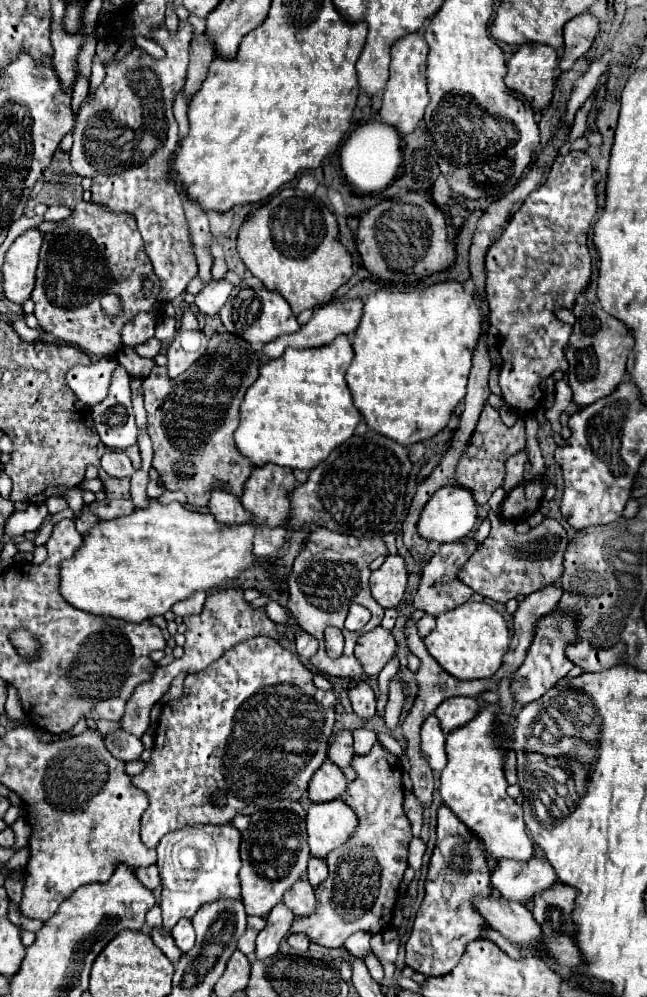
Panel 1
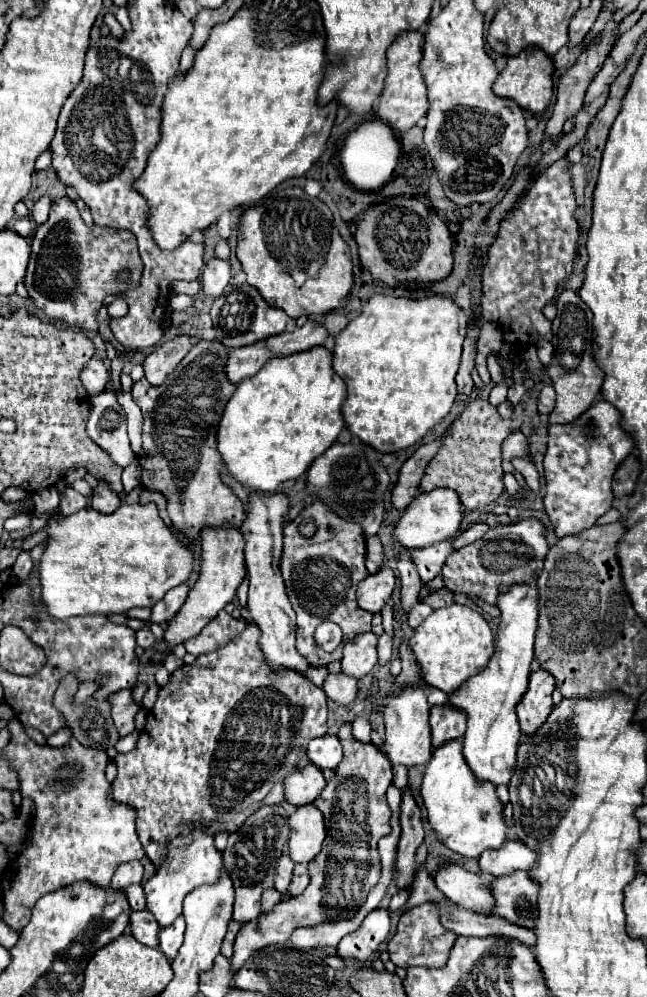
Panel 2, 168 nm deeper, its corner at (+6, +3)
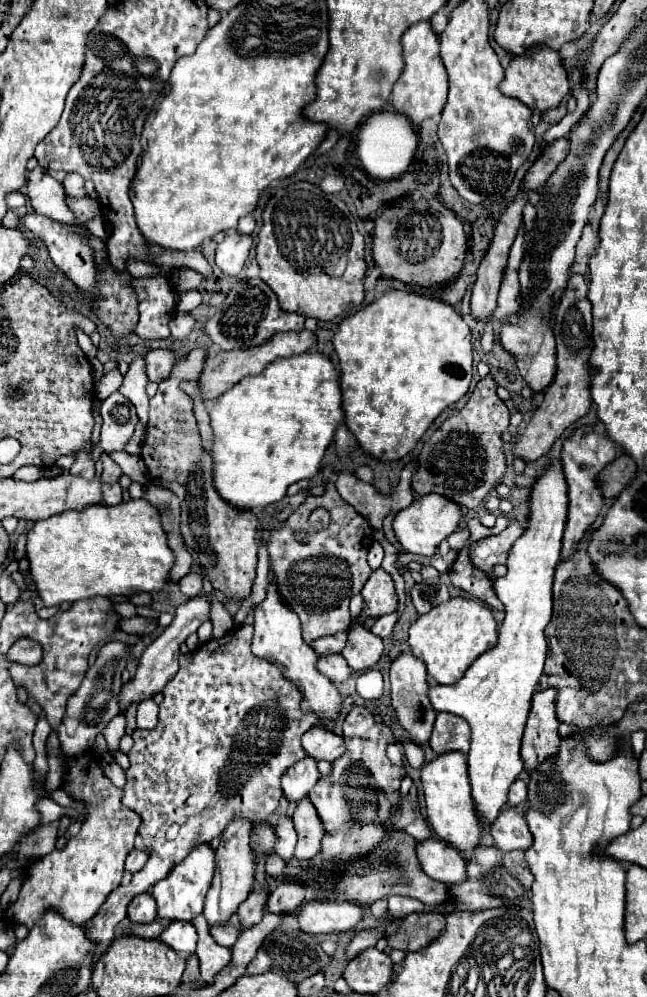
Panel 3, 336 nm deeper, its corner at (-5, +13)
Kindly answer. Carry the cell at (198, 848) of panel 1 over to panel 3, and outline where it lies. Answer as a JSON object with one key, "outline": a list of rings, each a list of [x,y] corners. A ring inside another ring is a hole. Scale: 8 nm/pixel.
{"outline":[[[202,843],[200,847],[194,847],[190,855],[168,873],[166,879],[154,885],[152,895],[156,899],[158,919],[192,921],[196,915],[200,915],[204,907],[204,893],[208,891],[212,877],[214,877],[214,849]]]}

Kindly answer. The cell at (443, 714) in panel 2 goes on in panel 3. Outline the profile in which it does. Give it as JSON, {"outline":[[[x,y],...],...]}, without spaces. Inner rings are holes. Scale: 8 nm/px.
{"outline":[[[440,713],[436,717],[436,725],[430,737],[430,747],[436,755],[460,751],[468,753],[470,749],[470,727],[464,723],[464,719],[456,719],[448,713]]]}

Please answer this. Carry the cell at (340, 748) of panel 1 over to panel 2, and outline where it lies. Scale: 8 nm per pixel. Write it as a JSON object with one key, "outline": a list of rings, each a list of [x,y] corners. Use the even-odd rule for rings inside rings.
{"outline":[[[323,735],[309,743],[309,759],[321,769],[335,769],[343,759],[341,741],[337,735]]]}

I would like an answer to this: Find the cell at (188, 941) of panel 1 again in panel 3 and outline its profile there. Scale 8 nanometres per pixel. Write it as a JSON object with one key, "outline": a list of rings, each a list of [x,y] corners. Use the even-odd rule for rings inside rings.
{"outline":[[[172,921],[166,927],[166,931],[160,935],[160,941],[164,941],[174,951],[184,953],[184,957],[188,957],[196,949],[196,929],[194,929],[192,923]]]}

